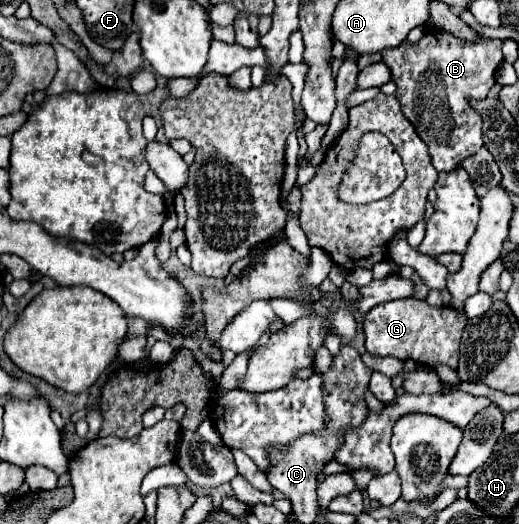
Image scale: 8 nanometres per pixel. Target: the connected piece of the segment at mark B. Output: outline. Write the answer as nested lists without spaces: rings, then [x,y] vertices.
[[[447,30],[425,34],[419,42],[405,40],[397,48],[383,50],[383,62],[391,70],[397,86],[397,100],[405,118],[415,126],[419,138],[427,144],[431,164],[437,172],[455,170],[459,164],[483,146],[481,116],[469,100],[483,100],[495,84],[495,72],[503,62],[501,40],[457,40]]]

